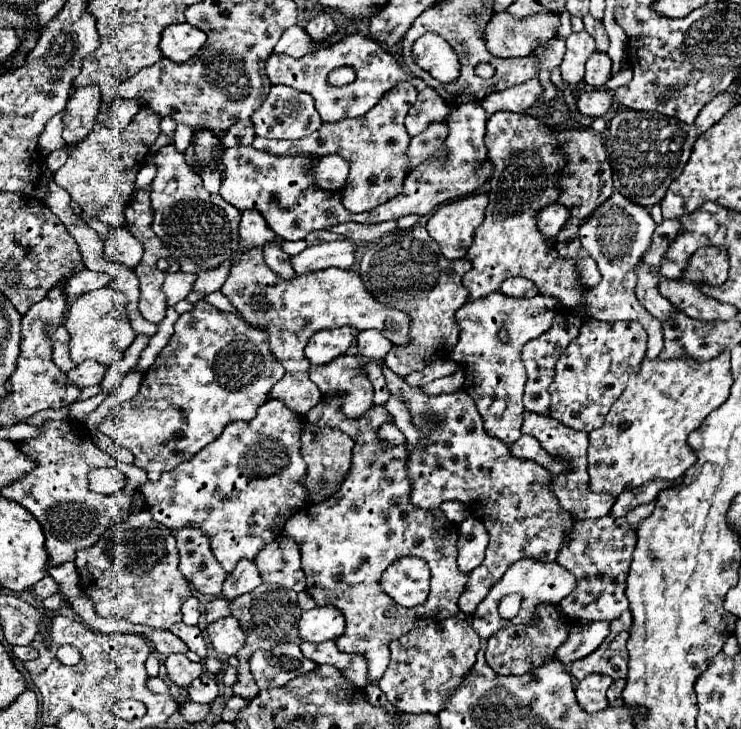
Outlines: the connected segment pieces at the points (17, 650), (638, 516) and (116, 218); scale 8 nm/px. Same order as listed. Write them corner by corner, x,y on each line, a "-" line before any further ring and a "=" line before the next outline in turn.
13,646
11,652
13,652
13,656
15,656
17,660
21,660
21,662
27,662
27,660
37,658
37,652
35,652
31,646
=
649,502
649,504
643,504
643,506
637,506
637,508
633,508
629,514
627,514
627,520
629,520
629,526
633,528
633,530
637,530
637,524
639,524
639,520
645,520
651,512
653,512
653,506
655,506
655,502
=
109,206
103,214
100,214
99,220
105,222
105,224
109,224
109,226
113,226
113,228
117,228
117,226
127,226
123,210
117,208
117,206

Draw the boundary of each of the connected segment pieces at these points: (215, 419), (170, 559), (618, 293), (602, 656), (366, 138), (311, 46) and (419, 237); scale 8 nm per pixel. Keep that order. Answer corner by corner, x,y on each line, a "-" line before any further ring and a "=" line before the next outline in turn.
201,300
191,312
179,316
171,342
161,350
155,366
145,372
141,390
135,394
135,398
117,404
113,412
101,420
99,430
119,442
123,448
131,450
135,454
135,466
147,470
149,480
159,480
163,472
171,472
213,442
227,424
251,420
257,408
269,400
273,384
281,380
283,374
285,368
279,364
279,360
275,360
267,342
267,332
251,328
243,318
221,312
=
147,510
131,514
121,524
109,528
95,546
79,550
77,572
81,580
81,588
91,596
95,610
99,616
119,616
133,624
145,624
153,628
171,628
181,622
181,606
191,598
191,588
185,576
179,572
179,554
175,546
175,538
169,528
157,524
=
613,194
605,204
601,204
589,220
585,220
579,228
579,238
583,248
589,252
589,256
597,262
601,270
601,282
595,288
589,288
585,292
585,314
597,320
635,320
639,322
647,334
649,334
649,346
647,346
647,358
657,358
663,350
663,330
661,322
655,320
637,300
635,296
635,266
643,258
645,250
651,244
651,236
655,230
655,222
651,220
651,214
647,208
641,208
633,202
629,202
621,194
=
625,610
617,620
611,622
611,634
607,640
587,658
571,664
571,674
583,680
589,674
605,674
613,680
627,678
627,636
631,630
631,610
=
403,82
391,88
383,100
371,108
365,116
323,124
315,134
303,136
299,140
269,140
269,138
255,138
253,146
257,150
269,154
315,154
315,156
329,156
337,154
351,164
351,172
355,178
349,178
347,188
341,190
343,206
351,212
369,212
379,204
389,202
403,190
406,178
405,170
409,162
407,150
411,136
405,130
405,116
417,100
417,90
=
291,26
291,28
287,28
283,32
283,36
277,42
277,46
275,46
273,52
275,54
287,54
287,56
293,56
293,58
301,58
301,56
305,56
309,52
317,52
321,48
325,48
325,46
315,44
303,28
=
415,226
413,230
407,230
407,232
387,234
379,240
379,244
375,244
371,250
367,250
363,254
363,260
361,260
361,266
359,266
359,274
363,278
363,284
371,290
371,294
381,304
403,310
413,318
413,322
411,322
413,342
409,346
399,346
399,348
393,346
383,360
383,364
391,372
395,372
397,376
407,376
411,372
423,370
431,360
449,358
449,354
453,352
457,338
459,338
459,324
455,320
455,312
469,300
467,288
463,288
463,274
469,272
469,270
471,270
471,262
465,260
465,258
447,260
441,254
435,240
431,240
431,236
427,234
425,226

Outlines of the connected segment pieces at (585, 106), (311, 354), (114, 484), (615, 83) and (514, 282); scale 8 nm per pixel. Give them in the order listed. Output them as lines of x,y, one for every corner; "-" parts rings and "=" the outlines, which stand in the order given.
591,90
591,92
583,92
577,100
577,108
581,114
591,116
591,118
599,118
603,116
609,108
613,106
613,96
607,90
=
349,326
335,330
319,330
311,336
305,348
305,356
311,360
311,364
327,364
333,358
345,354
351,342
353,342
353,334
=
97,468
89,472
89,488
99,494
113,494
126,484
126,476
119,468
=
621,66
621,70
605,84
609,90
617,90
619,86
623,86
623,84
627,84
631,80
631,68
629,66
=
511,278
511,280
503,282
499,292
503,292
505,296
515,296
515,298
533,298
537,294
537,288
531,280

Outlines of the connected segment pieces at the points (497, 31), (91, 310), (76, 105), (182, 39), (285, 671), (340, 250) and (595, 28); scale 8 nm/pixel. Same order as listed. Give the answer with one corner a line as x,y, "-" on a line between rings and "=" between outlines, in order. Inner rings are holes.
501,12
487,24
485,42
495,56
531,56
535,46
557,36
559,24
559,14
551,12
541,12
523,20
515,20
509,12
=
109,286
79,296
77,302
71,304
71,308
67,310
65,328
71,334
69,352
75,364
81,364
85,360
97,360
99,364
109,368
123,358
123,354
135,340
135,330
131,328
127,314
127,298
119,290
=
85,86
77,88
75,94
69,98
69,104
65,108
65,130
63,138
67,144
77,144
91,134
91,130
97,124
97,114
101,108
101,94
97,86
=
173,24
163,30
161,38
161,54
173,62
185,62
197,54
199,48
203,48
207,36
203,30
191,26
191,24
=
281,644
273,650
255,650
249,658
249,670
259,688
277,688
295,676
315,670
315,662
305,658
297,644
=
349,240
341,242
323,242
311,248
305,248
291,258
291,266
297,274
307,274
325,268
351,268
355,262
355,246
=
591,14
583,16
583,22
585,22
585,32
593,36
593,40
597,44
597,50
599,52
607,52
607,48
609,48
609,36
607,36
607,32
603,28
603,22
597,20
597,18
593,18

